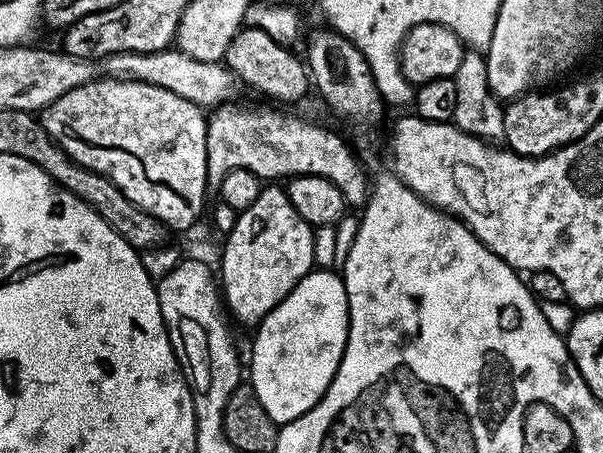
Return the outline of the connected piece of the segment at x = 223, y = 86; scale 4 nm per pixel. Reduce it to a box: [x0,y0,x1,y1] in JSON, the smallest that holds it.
[99,49,238,109]

